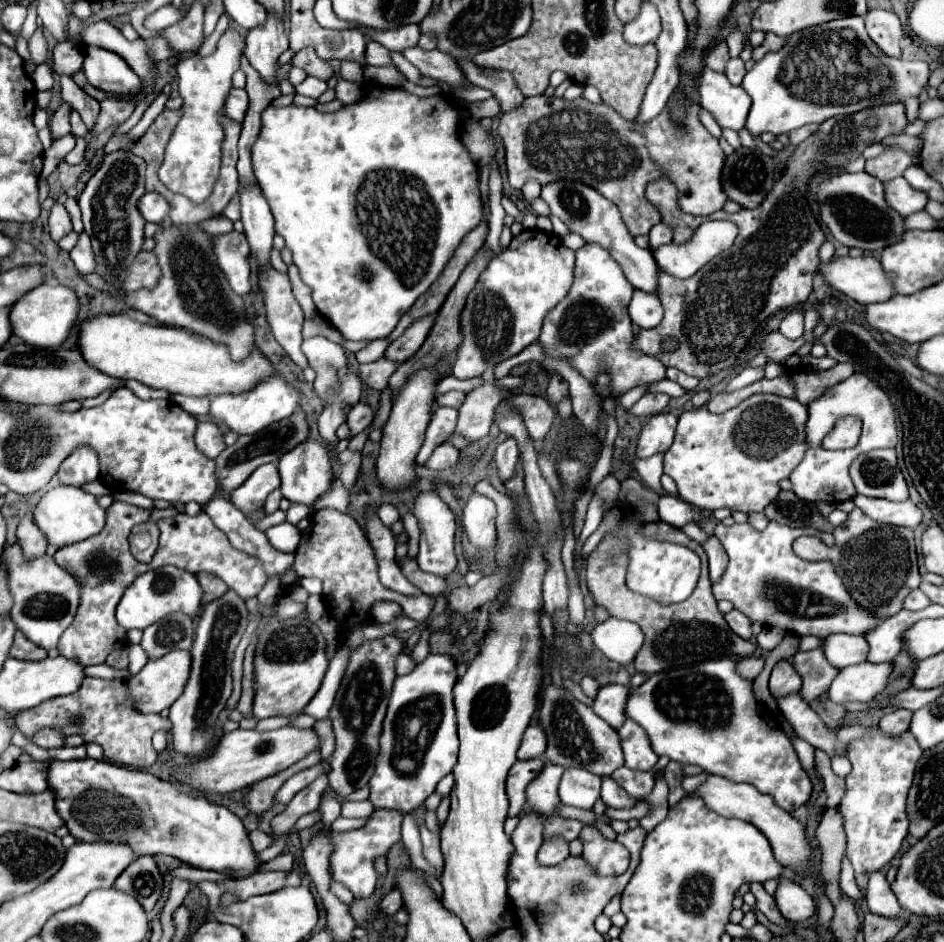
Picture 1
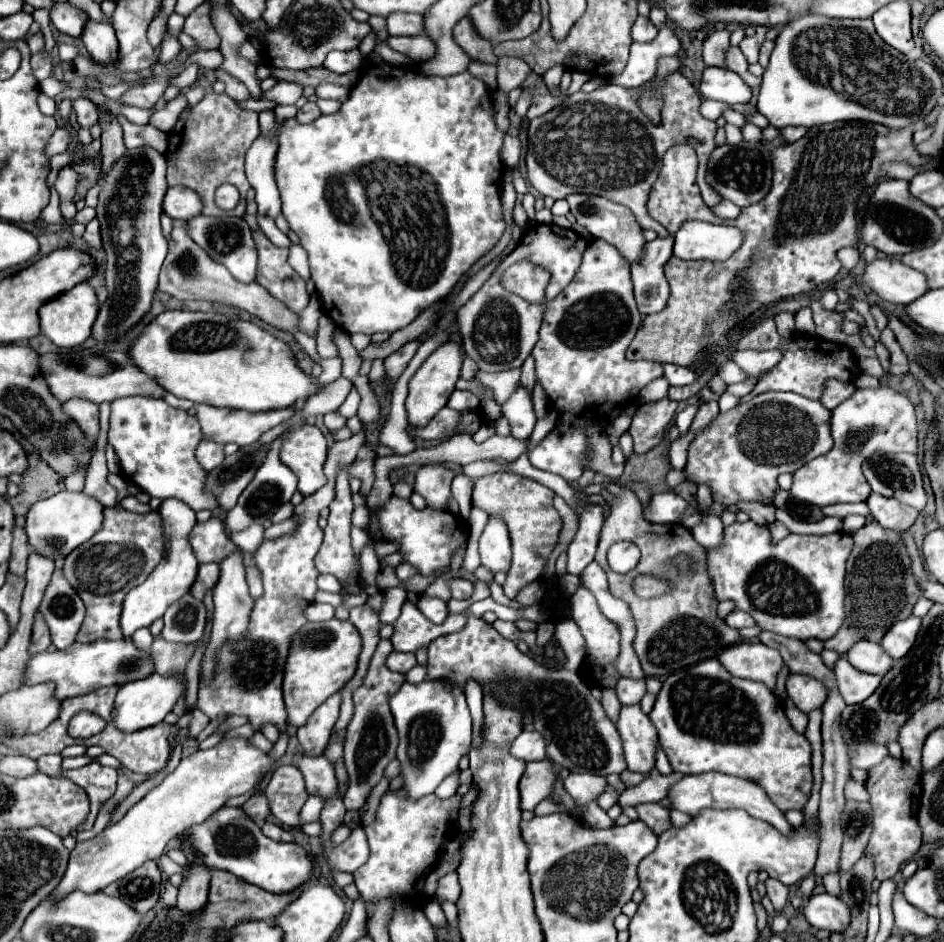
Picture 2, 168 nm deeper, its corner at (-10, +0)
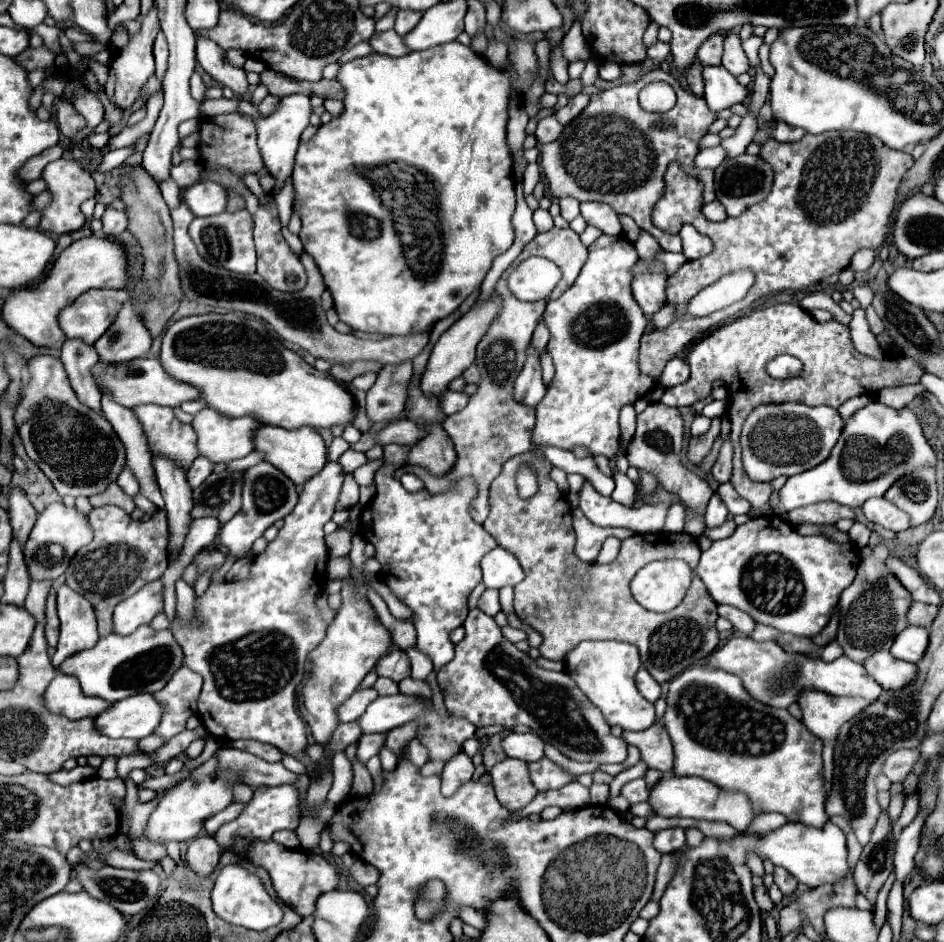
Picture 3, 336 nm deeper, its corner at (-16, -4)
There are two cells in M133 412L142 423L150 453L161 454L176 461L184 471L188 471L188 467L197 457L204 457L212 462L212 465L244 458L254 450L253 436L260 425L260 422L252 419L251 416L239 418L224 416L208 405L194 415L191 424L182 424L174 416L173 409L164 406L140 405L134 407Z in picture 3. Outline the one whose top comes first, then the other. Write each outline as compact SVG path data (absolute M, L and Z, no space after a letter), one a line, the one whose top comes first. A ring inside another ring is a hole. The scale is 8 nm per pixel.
M153 404L134 407L138 420L147 436L150 453L161 454L188 471L198 457L197 434L191 424L182 424L176 419L172 408Z
M206 405L194 415L191 425L197 434L196 449L198 457L204 457L204 459L212 462L212 465L215 465L229 463L250 454L254 450L254 432L259 427L260 422L252 419L251 416L241 416L239 418L224 416L224 414Z

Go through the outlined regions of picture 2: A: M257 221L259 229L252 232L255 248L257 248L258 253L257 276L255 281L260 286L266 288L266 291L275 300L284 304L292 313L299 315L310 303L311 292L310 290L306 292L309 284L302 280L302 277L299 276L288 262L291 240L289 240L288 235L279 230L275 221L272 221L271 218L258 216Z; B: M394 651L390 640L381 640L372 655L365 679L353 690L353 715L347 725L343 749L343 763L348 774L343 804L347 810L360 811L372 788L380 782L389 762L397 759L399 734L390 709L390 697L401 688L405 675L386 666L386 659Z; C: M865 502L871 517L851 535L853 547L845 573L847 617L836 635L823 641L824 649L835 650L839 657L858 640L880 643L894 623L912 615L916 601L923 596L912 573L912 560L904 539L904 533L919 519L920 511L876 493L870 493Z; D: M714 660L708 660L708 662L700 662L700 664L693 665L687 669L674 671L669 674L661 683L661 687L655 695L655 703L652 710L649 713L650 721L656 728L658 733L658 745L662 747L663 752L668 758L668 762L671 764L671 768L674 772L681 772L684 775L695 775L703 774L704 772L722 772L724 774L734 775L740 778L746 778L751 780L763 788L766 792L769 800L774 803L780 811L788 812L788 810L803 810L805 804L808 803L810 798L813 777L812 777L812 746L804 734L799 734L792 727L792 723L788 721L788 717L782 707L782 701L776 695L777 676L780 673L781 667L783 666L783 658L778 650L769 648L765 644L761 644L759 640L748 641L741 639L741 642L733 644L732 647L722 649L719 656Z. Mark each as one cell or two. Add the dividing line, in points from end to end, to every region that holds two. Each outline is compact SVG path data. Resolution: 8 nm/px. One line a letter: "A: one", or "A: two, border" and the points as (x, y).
A: two, border (258, 230), (276, 246), (288, 249)
B: one
C: two, border (870, 518), (875, 519), (886, 528), (896, 529), (903, 534)
D: two, border (718, 659), (733, 675), (761, 681), (775, 692)

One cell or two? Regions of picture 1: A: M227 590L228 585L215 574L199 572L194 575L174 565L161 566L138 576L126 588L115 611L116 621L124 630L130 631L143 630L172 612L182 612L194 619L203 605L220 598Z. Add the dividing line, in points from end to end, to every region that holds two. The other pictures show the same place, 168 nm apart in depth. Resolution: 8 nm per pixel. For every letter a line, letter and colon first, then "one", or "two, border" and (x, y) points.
A: two, border (196, 575), (195, 577), (201, 591), (200, 603), (202, 605)

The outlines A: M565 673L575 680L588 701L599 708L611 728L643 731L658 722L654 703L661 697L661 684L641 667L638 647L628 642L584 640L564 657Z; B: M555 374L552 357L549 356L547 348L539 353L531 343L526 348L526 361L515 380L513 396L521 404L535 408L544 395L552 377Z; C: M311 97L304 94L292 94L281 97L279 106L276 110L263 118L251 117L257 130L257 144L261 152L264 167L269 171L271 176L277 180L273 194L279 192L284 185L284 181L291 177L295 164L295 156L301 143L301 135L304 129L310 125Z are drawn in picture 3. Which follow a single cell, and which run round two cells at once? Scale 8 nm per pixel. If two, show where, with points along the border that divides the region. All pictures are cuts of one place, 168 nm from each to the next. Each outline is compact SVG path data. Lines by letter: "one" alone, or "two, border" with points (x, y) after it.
A: two, border (641, 667), (634, 676), (635, 685), (652, 702)
B: two, border (539, 353), (541, 376), (546, 387)
C: one

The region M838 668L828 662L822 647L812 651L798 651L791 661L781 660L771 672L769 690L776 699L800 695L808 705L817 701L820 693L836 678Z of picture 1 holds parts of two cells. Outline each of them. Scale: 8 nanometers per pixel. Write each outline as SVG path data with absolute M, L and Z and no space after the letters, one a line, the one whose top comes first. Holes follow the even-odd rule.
M822 647L812 651L798 651L791 658L792 666L800 673L803 684L799 695L806 701L817 701L820 693L828 691L828 687L836 678L838 668L828 662Z
M781 660L771 672L769 690L776 699L783 699L783 696L799 695L802 684L800 673L791 661Z

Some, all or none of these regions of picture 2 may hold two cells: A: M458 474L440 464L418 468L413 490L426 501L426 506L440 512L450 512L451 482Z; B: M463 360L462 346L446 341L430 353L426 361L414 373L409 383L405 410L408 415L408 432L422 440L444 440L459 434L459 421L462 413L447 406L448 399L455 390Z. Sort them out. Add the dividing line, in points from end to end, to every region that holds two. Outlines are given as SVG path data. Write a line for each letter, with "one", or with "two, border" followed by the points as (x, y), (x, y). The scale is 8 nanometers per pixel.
A: one
B: two, border (446, 405), (422, 427), (408, 425)

